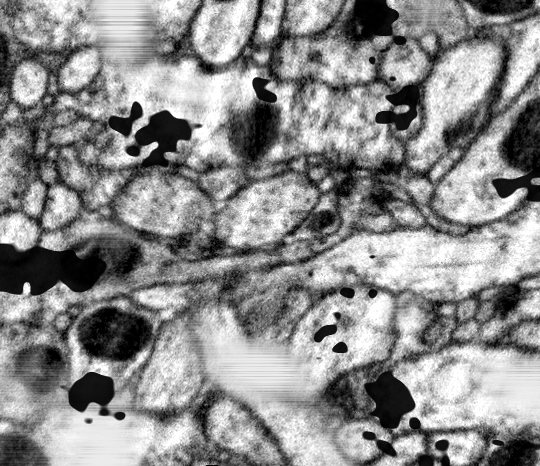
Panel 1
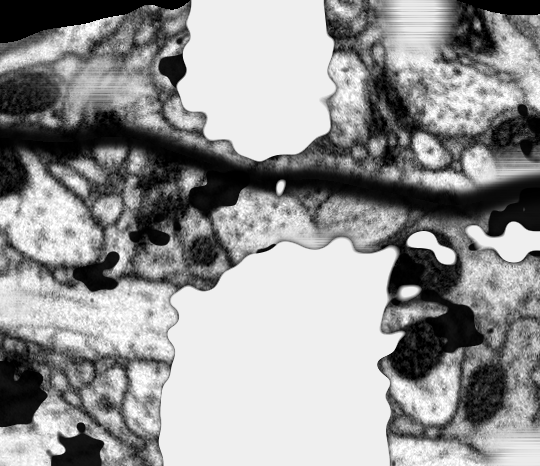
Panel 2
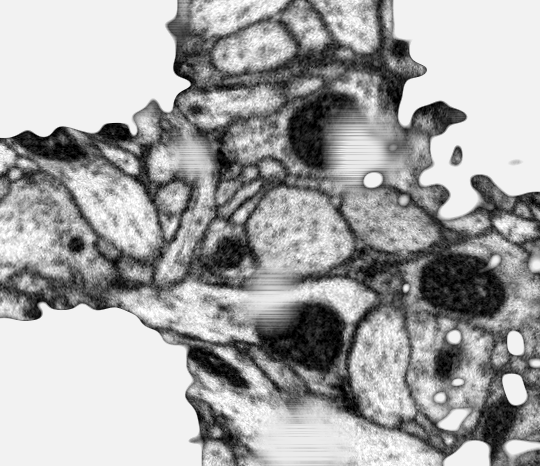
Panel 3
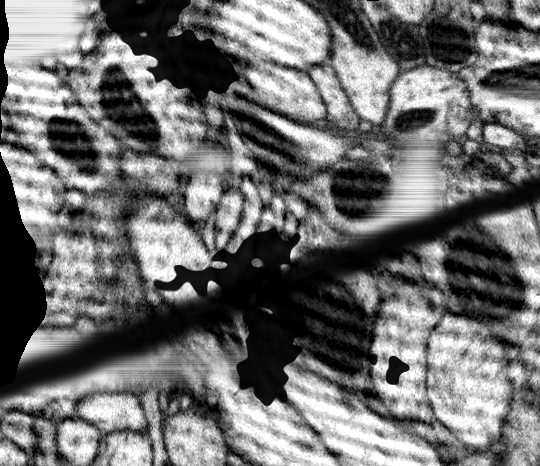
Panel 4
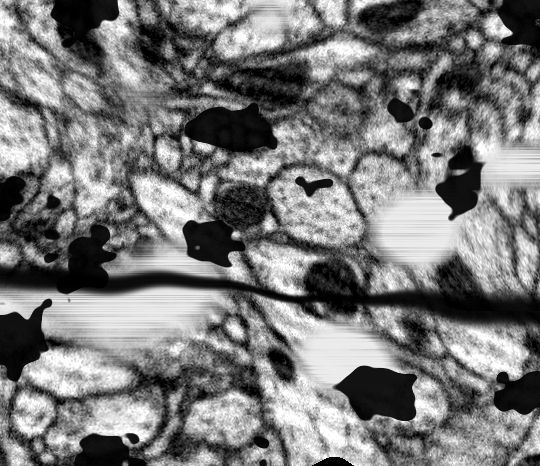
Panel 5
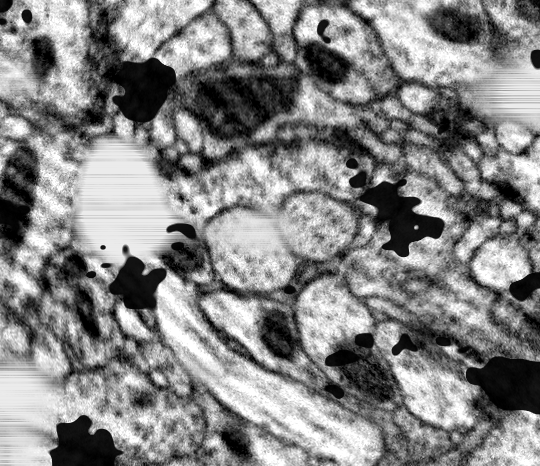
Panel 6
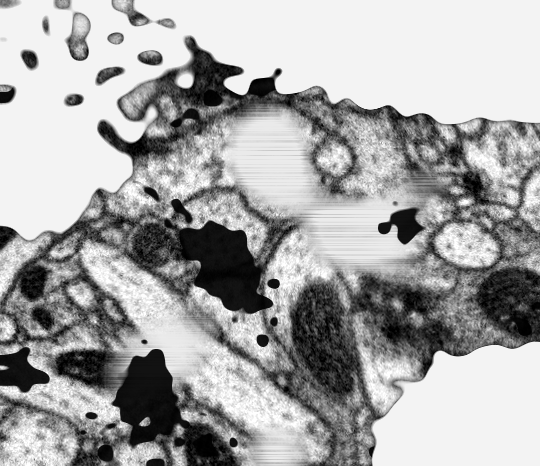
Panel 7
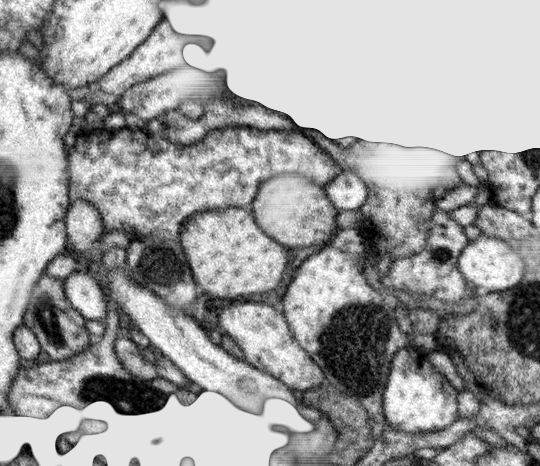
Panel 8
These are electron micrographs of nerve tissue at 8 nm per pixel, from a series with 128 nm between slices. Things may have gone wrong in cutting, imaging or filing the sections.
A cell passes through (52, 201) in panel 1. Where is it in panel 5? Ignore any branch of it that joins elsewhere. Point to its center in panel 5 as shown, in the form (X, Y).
(489, 141)

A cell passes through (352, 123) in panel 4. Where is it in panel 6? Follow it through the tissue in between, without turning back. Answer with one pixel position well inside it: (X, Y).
(252, 36)

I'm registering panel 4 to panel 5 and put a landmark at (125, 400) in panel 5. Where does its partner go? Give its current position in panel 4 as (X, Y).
(128, 429)

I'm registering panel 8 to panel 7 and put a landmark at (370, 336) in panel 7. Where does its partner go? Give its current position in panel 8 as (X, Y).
(404, 354)

